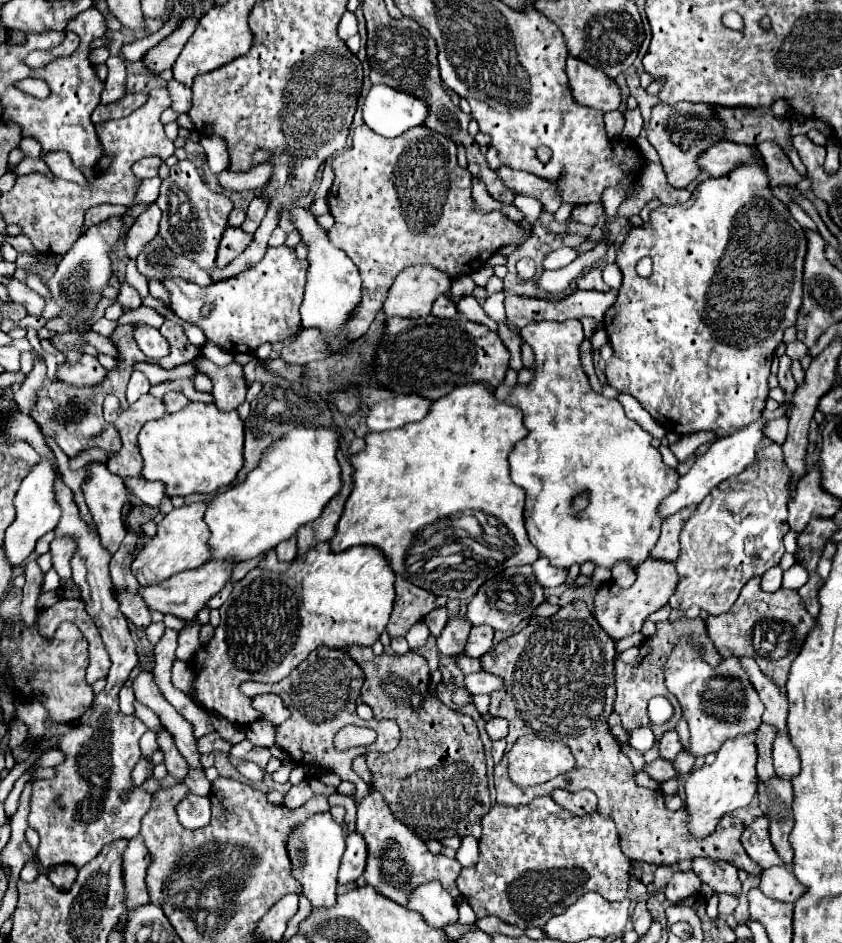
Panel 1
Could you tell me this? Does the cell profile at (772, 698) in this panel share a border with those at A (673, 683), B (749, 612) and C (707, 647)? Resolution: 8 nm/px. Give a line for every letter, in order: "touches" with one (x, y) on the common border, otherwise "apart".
A: touches (753, 688)
B: touches (763, 673)
C: apart

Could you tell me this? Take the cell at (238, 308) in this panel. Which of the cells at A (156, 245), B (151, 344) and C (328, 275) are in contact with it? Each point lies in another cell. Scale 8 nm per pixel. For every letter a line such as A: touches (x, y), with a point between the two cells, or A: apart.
A: touches (188, 281)
B: apart
C: touches (303, 294)

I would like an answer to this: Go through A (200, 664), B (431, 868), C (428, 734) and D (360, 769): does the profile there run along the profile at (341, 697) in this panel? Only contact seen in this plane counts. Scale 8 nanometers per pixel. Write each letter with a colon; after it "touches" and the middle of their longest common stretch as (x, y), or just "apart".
A: touches (288, 674)
B: touches (365, 795)
C: touches (398, 738)
D: touches (357, 774)

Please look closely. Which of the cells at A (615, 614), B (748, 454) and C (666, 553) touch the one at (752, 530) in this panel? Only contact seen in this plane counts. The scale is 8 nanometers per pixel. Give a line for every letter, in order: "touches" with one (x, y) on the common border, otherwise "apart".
A: touches (677, 581)
B: touches (730, 476)
C: touches (680, 532)

